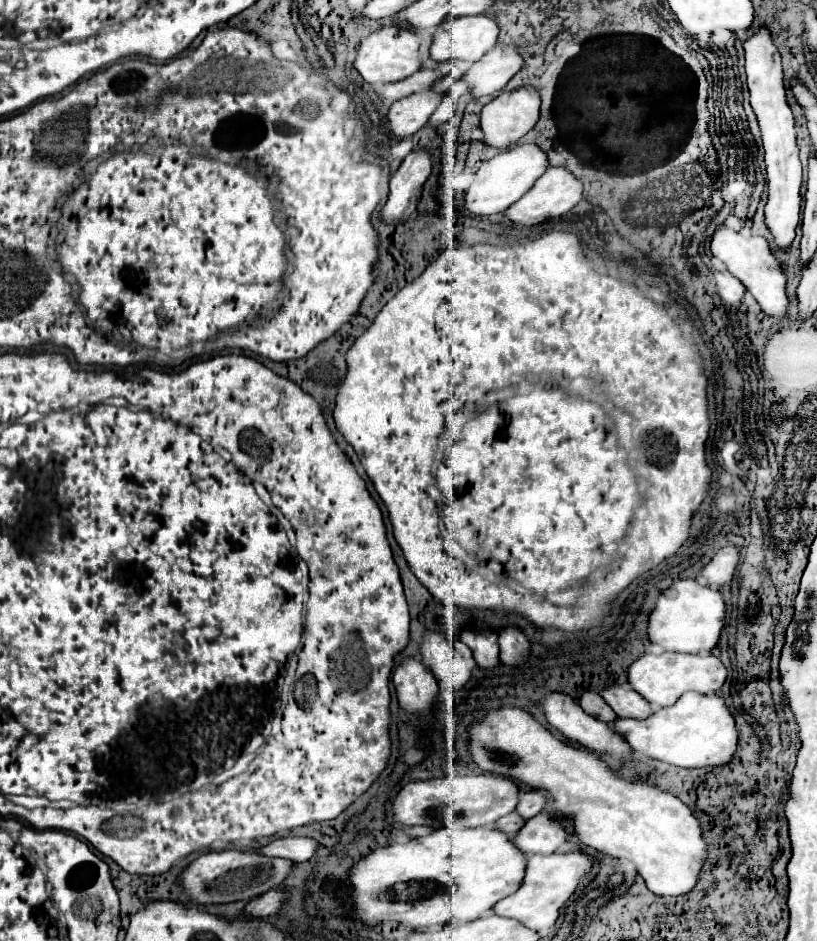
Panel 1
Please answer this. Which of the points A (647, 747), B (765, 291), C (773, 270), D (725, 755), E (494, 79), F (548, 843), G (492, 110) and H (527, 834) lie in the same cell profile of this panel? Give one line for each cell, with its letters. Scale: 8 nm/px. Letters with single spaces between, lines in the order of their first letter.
A D
B C
E
F H
G

